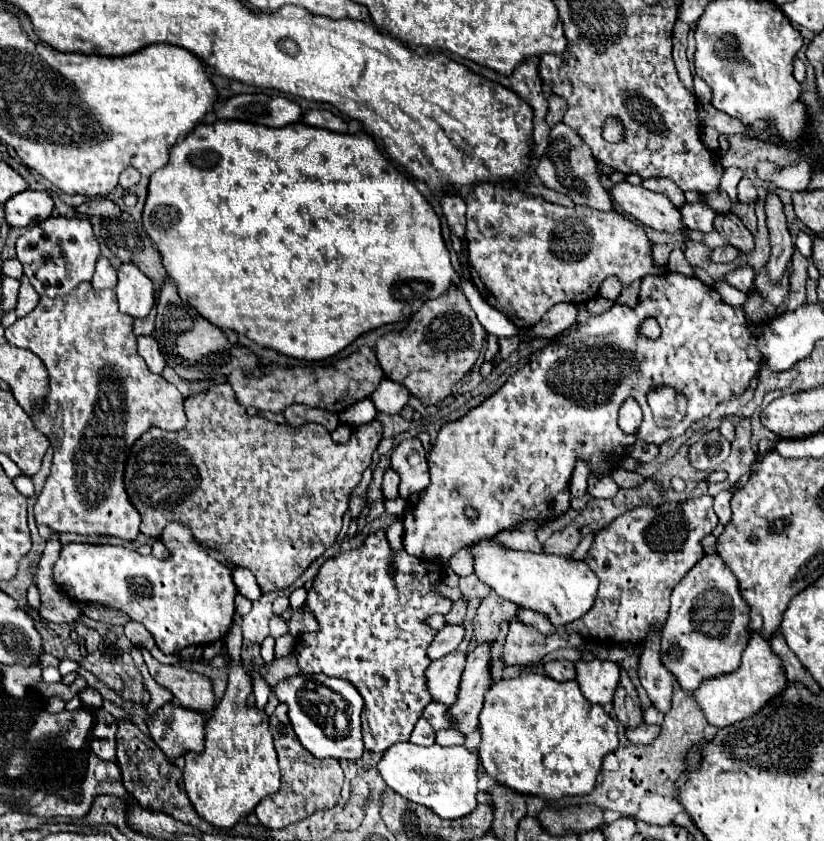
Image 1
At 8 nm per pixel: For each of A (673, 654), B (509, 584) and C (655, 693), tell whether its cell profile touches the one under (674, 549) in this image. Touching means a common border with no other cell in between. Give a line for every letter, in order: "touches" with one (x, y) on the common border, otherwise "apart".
A: touches (675, 587)
B: touches (581, 615)
C: touches (648, 632)

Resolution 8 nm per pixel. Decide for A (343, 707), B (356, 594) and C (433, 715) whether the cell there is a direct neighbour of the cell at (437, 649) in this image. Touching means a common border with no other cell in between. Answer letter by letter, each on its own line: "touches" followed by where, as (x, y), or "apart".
A: apart
B: touches (430, 646)
C: apart

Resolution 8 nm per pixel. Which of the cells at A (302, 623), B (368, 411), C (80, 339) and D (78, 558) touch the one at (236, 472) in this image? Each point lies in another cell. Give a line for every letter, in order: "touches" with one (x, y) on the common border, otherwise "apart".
A: apart
B: touches (364, 424)
C: touches (127, 456)
D: touches (188, 527)

